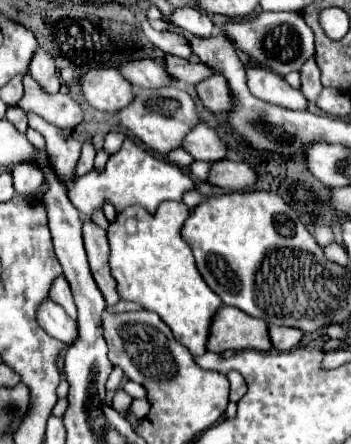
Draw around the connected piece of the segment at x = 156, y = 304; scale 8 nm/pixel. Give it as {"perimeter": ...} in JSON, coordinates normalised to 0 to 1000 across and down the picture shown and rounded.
{"perimeter":[[[467,455],[439,482],[393,464],[330,482],[330,495],[308,509],[313,608],[348,676],[444,703],[547,802],[575,802],[587,793],[604,703],[615,703],[632,676],[575,631],[547,563],[536,563],[536,550],[513,532],[536,477],[536,464],[519,455]]]}

